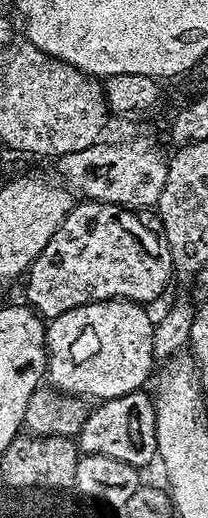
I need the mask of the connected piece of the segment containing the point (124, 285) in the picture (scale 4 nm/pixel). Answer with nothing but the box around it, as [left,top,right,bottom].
[25,200,173,319]

